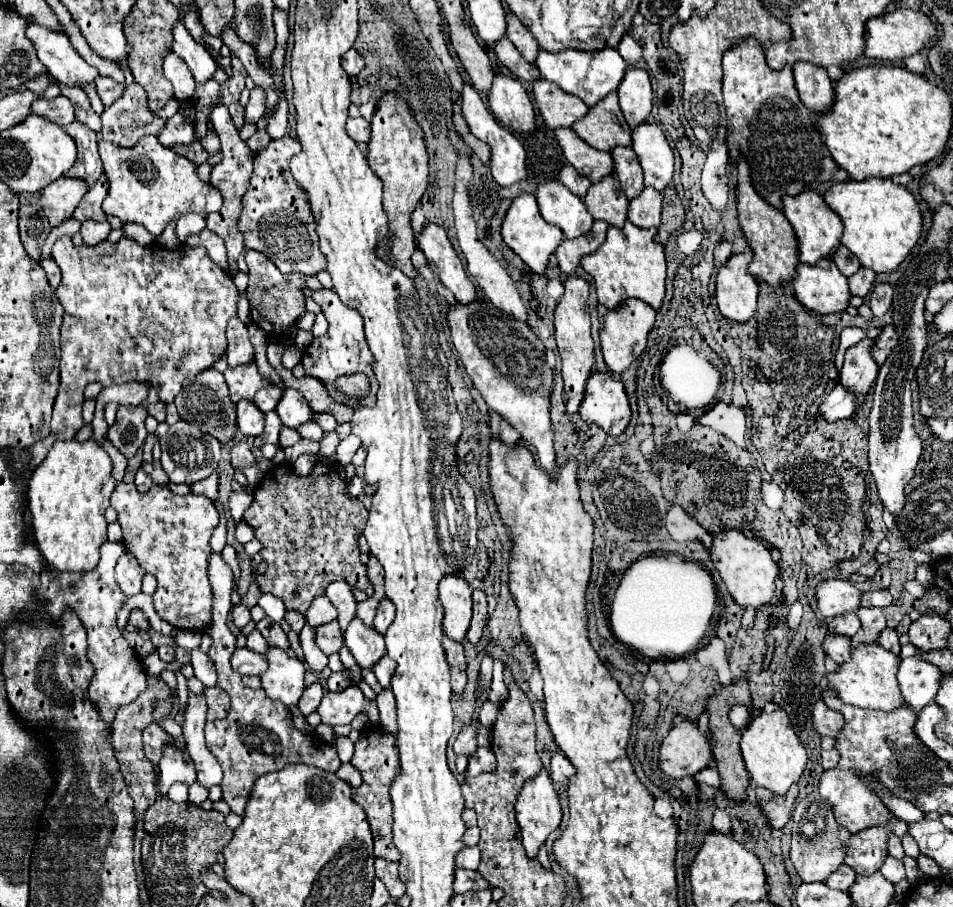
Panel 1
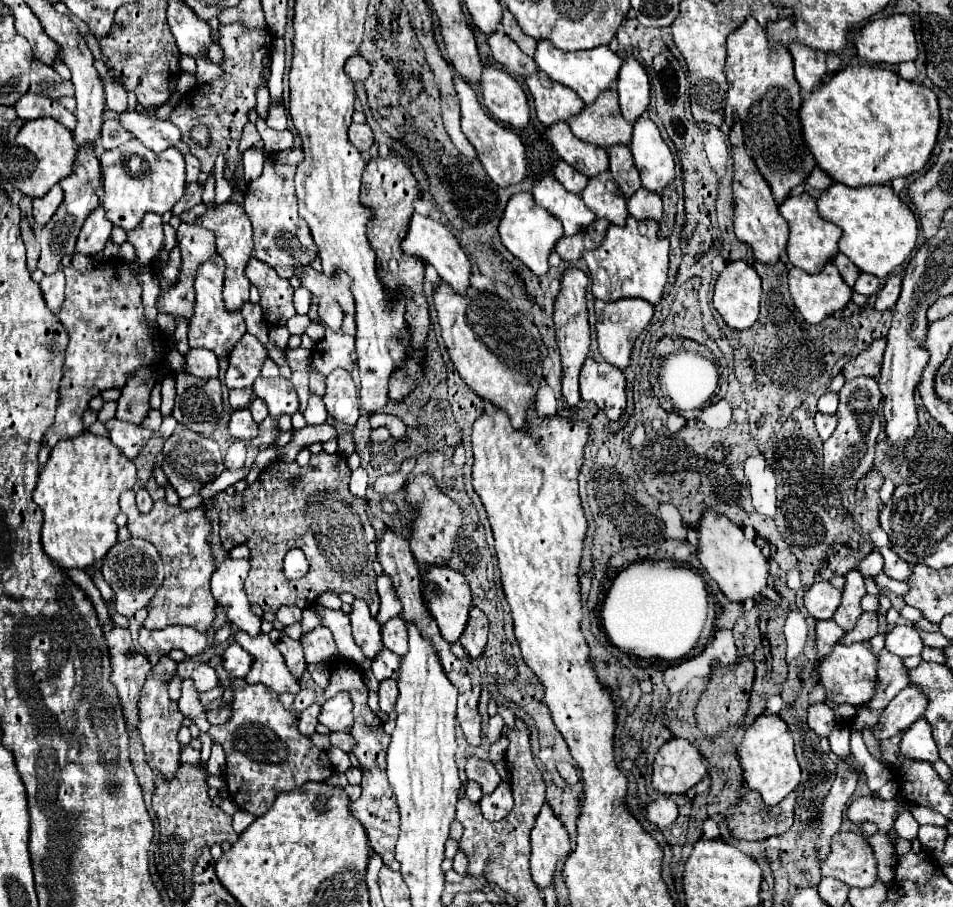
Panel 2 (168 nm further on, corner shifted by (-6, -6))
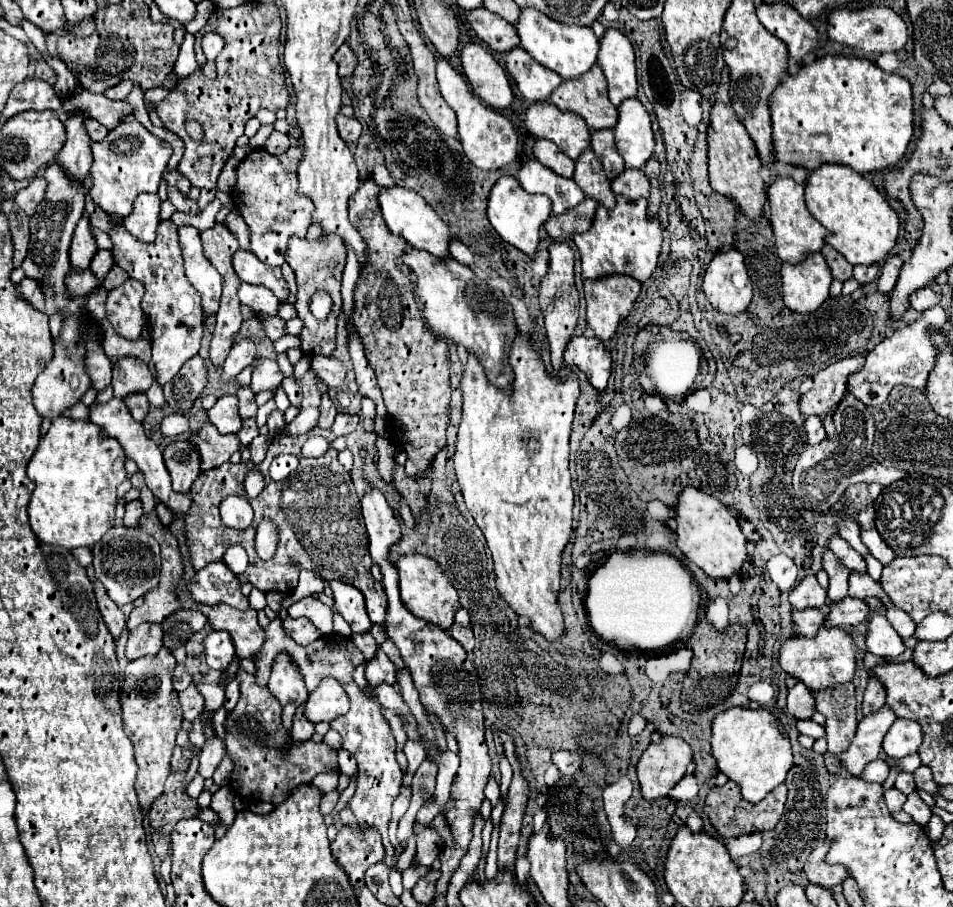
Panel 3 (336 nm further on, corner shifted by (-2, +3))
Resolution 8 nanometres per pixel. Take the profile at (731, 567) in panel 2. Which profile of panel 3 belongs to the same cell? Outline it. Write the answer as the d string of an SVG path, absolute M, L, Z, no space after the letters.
M686 487L678 497L676 521L678 521L676 533L678 533L680 551L692 563L696 563L708 577L730 579L730 577L742 573L742 567L748 561L748 553L746 553L748 541L738 525L738 519L734 517L734 513L728 507L724 507L718 499L714 499L712 495L700 491L700 489Z

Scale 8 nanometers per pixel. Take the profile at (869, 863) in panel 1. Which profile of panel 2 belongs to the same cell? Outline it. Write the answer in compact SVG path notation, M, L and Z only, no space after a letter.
M838 832L832 838L832 848L830 854L822 860L820 864L820 874L838 878L840 882L844 882L848 888L866 888L872 886L876 882L878 876L878 866L876 860L872 858L872 848L868 844L868 840L862 834L852 834L852 832Z

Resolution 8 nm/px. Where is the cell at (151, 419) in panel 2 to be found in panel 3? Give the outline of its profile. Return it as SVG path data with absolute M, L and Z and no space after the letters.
M134 393L134 395L130 395L130 397L124 399L124 401L126 401L126 405L130 407L132 417L142 423L142 421L146 419L146 415L148 415L148 409L150 409L148 397L146 397L144 393Z

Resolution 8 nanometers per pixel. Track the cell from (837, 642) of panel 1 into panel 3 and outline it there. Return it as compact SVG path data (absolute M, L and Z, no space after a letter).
M802 609L802 611L794 611L792 619L796 623L796 629L800 635L804 637L816 637L818 629L824 625L824 611L822 609Z

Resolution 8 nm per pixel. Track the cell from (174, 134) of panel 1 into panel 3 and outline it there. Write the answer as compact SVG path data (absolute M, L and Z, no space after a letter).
M88 91L62 99L62 105L64 105L64 115L70 113L70 109L86 109L86 113L90 113L90 117L100 121L106 129L116 129L126 117L134 113L132 105L128 105L126 101L110 101L104 95Z

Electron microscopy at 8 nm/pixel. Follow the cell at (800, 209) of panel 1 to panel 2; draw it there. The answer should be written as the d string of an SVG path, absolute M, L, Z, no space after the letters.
M808 194L786 198L786 202L780 204L780 214L786 218L786 222L790 226L788 244L786 244L786 254L788 254L790 264L796 268L802 268L804 272L810 272L810 274L820 272L822 266L826 266L826 262L830 262L834 258L834 254L838 254L838 240L840 240L842 230L820 218L820 214L816 210L816 200Z

